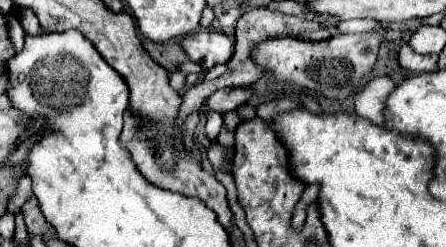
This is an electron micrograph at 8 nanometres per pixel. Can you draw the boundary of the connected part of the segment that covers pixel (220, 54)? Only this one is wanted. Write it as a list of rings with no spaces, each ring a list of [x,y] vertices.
[[[204,28],[184,36],[180,40],[180,46],[186,52],[186,56],[202,68],[224,64],[232,56],[232,40],[226,34]]]

